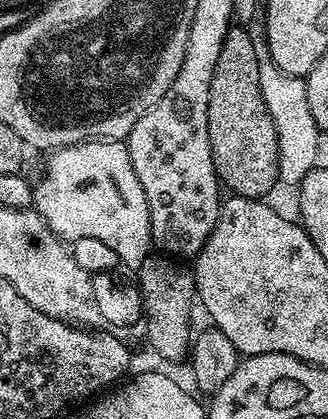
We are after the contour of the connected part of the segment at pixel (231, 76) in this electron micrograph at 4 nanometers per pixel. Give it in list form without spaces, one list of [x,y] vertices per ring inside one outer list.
[[[234,24],[227,32],[227,40],[223,40],[223,52],[219,52],[215,76],[211,76],[207,132],[220,185],[238,198],[264,199],[265,193],[279,182],[279,144],[271,112],[267,112],[263,92],[259,92],[259,60],[255,56],[254,35],[247,31],[244,25]]]

